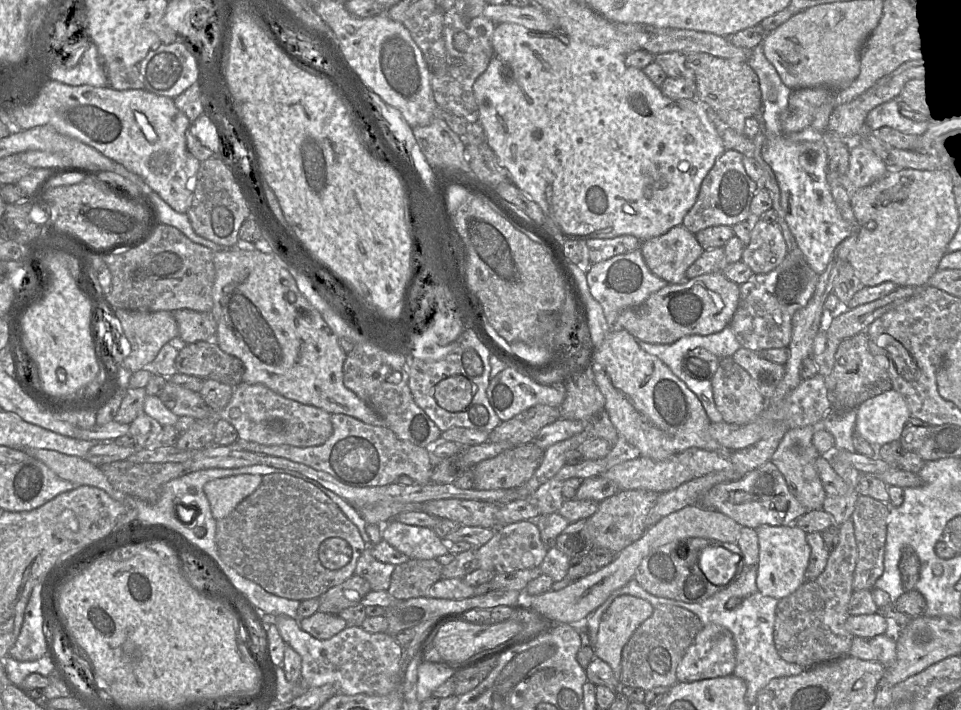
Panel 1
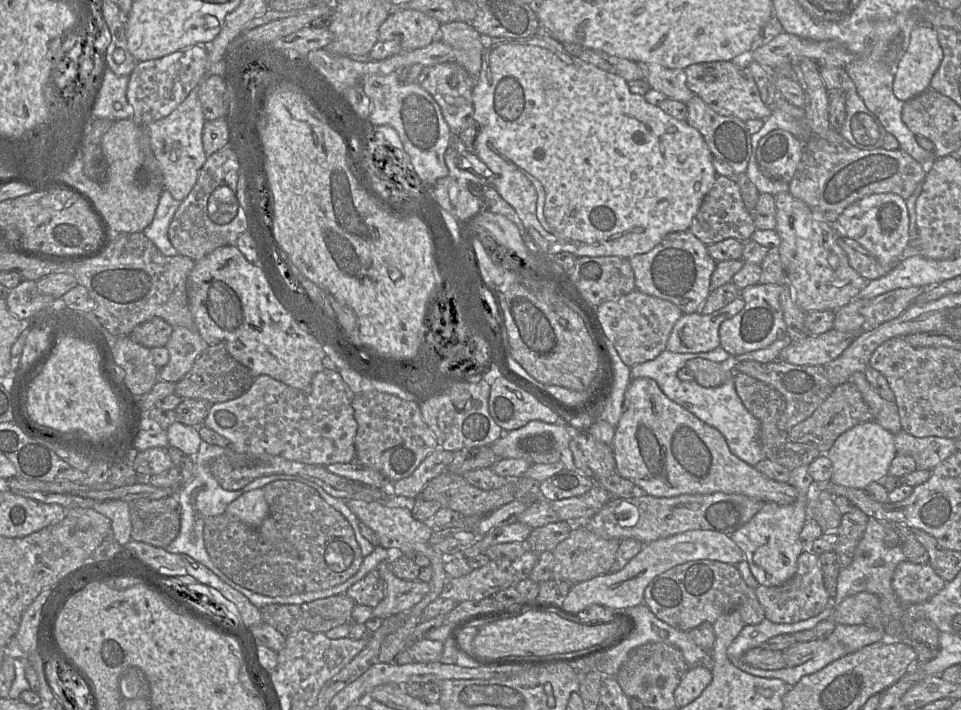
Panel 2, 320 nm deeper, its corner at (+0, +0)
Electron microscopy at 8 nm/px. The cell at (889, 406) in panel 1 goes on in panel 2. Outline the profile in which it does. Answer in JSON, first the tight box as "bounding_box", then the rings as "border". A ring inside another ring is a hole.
{"bounding_box":[826,420,897,489],"border":[[[874,420],[864,422],[841,434],[826,454],[833,467],[832,482],[865,489],[871,482],[881,482],[888,475],[890,464],[897,454],[895,435]]]}

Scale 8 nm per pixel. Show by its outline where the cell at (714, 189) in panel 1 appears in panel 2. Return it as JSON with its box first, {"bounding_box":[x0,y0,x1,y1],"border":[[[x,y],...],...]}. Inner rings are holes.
{"bounding_box":[689,176,756,245],"border":[[[716,176],[712,188],[693,217],[689,230],[705,245],[714,244],[728,238],[735,238],[742,242],[752,238],[756,230],[754,216],[745,207],[735,178]]]}

